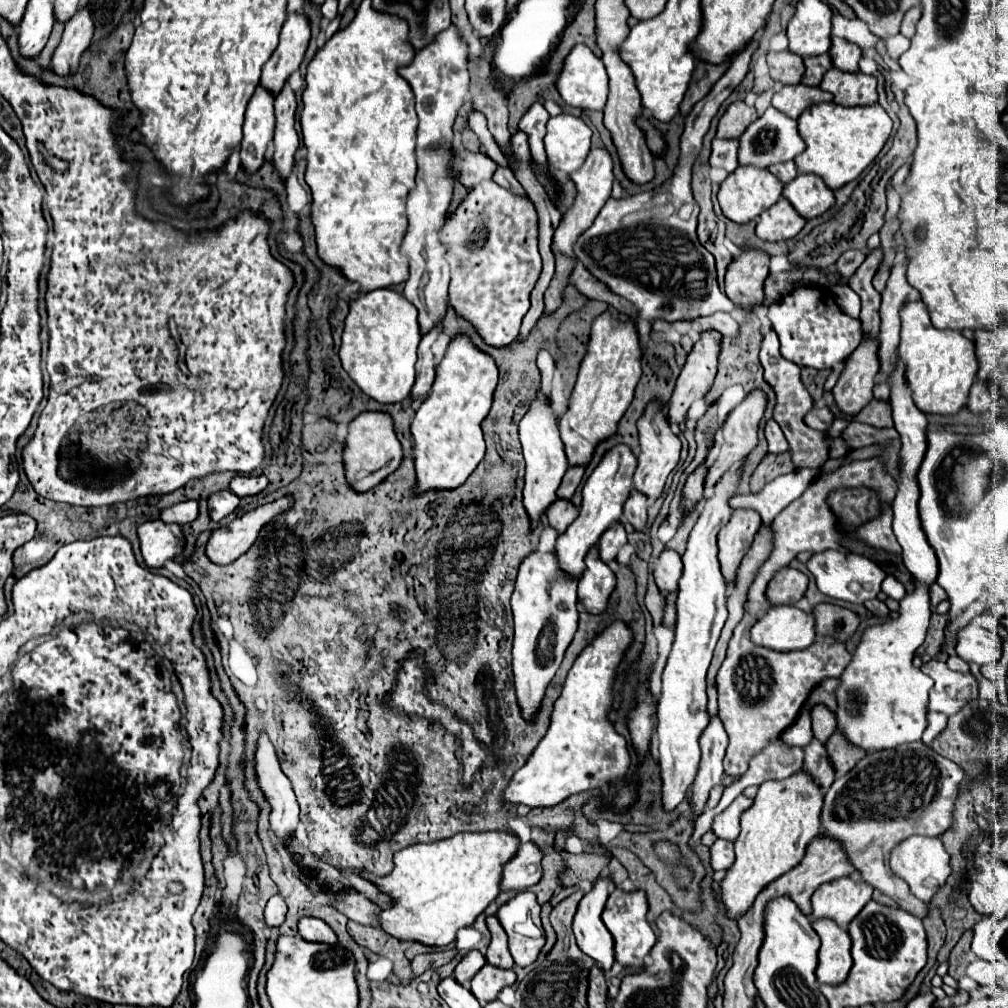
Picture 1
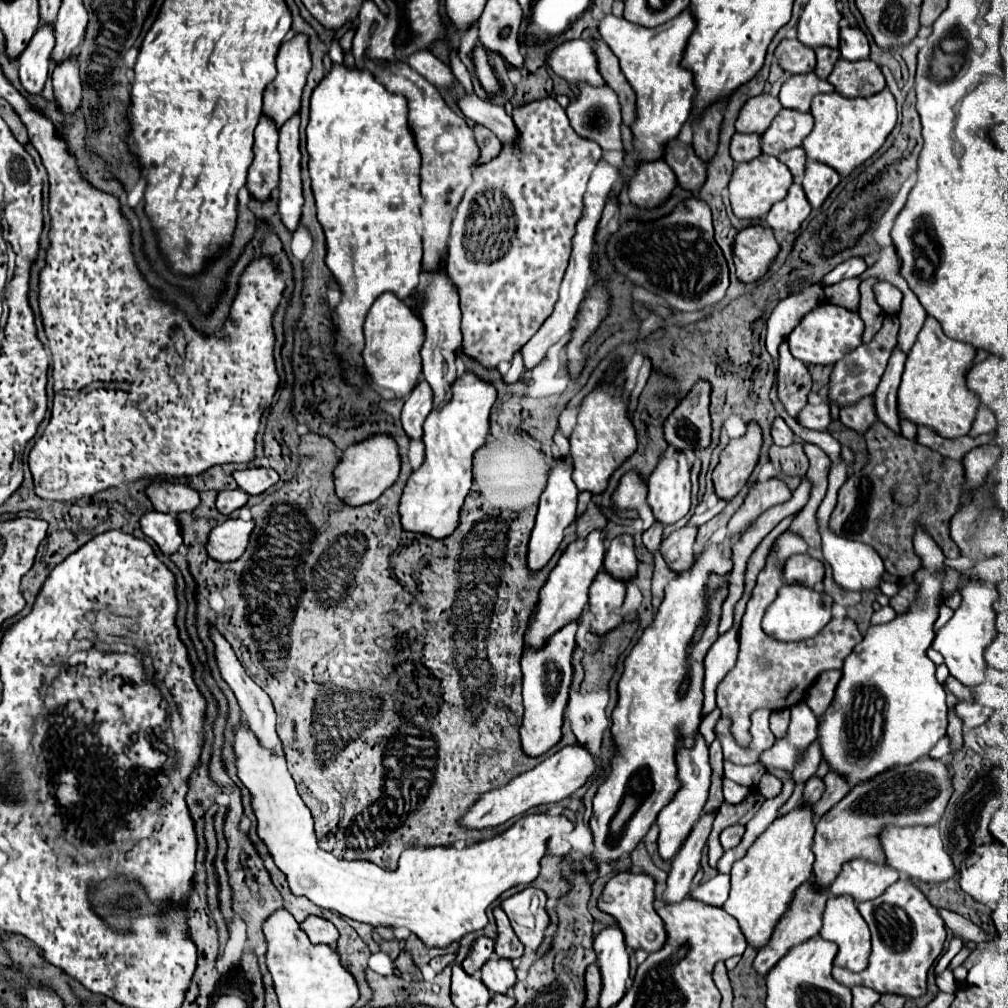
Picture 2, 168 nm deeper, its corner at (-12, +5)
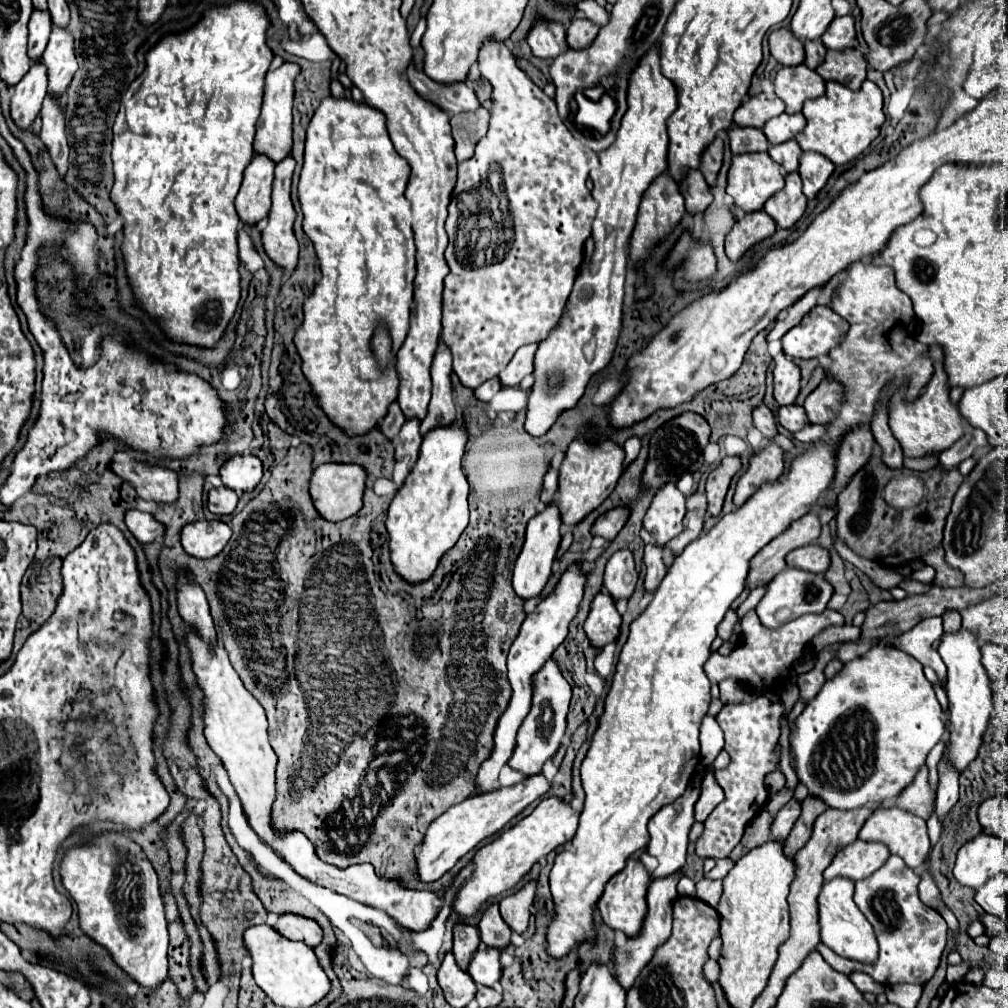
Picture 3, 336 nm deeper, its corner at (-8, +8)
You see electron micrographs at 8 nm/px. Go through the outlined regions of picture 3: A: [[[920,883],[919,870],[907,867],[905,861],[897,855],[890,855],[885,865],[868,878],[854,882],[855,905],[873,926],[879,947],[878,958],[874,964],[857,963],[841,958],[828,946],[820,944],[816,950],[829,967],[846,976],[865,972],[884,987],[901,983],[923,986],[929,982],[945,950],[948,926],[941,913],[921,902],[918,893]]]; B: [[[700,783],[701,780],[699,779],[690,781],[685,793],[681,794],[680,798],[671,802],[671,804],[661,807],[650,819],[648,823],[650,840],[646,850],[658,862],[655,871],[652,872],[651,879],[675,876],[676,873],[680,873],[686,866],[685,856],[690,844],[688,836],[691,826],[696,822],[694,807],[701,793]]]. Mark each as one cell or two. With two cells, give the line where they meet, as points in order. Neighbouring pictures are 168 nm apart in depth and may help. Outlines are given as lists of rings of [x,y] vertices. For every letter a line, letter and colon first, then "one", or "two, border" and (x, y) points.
A: one
B: one

